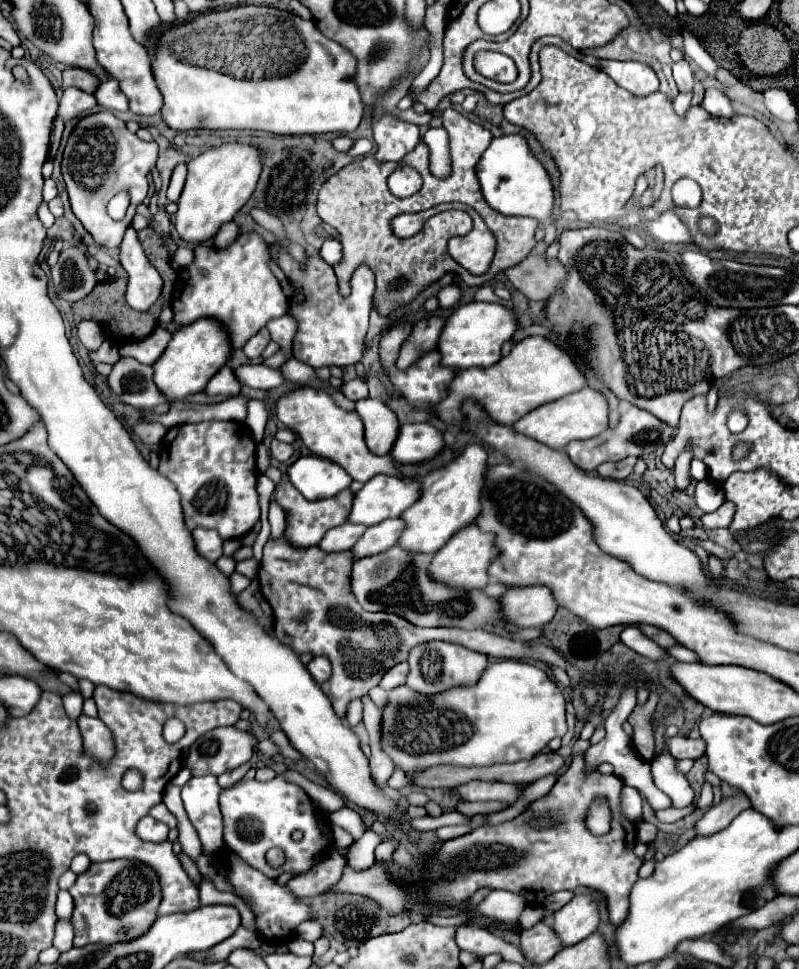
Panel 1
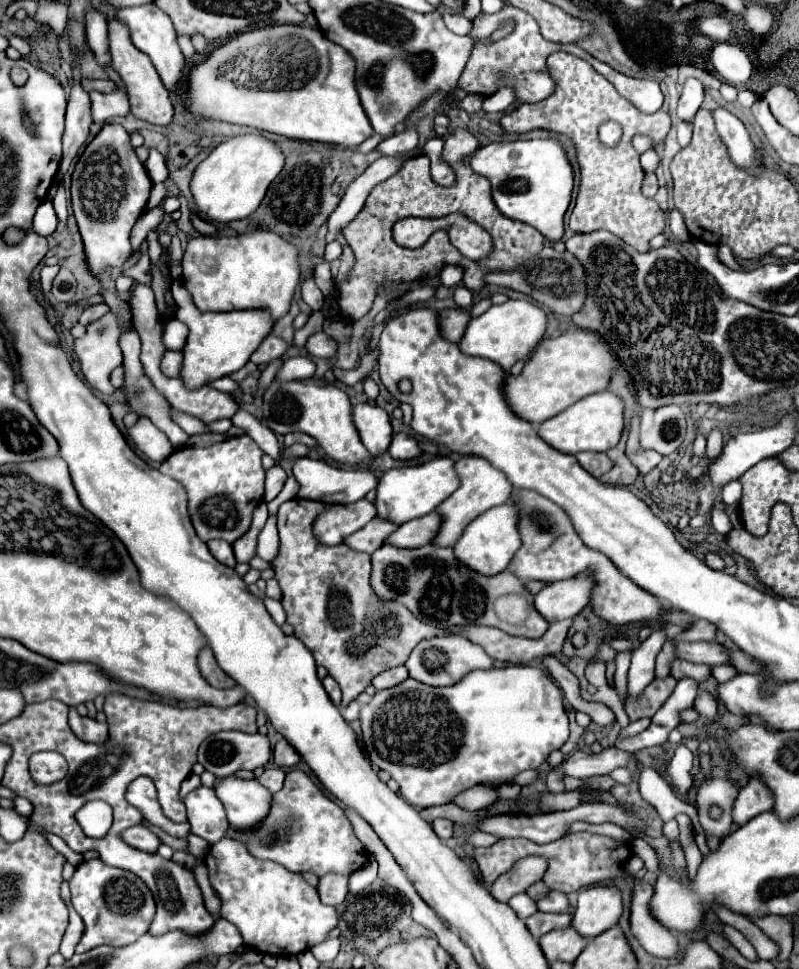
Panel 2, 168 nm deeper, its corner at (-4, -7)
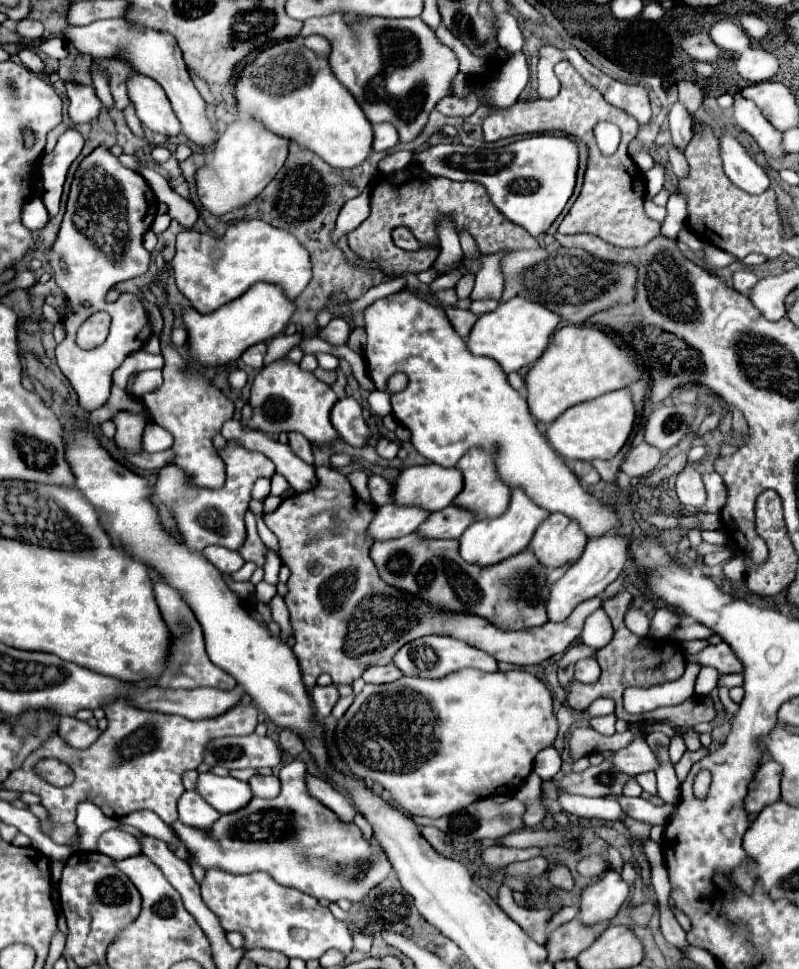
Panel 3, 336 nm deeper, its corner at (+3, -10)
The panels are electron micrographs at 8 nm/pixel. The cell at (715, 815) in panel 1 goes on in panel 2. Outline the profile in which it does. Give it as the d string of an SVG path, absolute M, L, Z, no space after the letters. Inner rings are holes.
M752 775L748 785L740 791L736 803L734 803L734 823L736 825L744 825L748 823L752 817L770 811L772 809L772 791L768 791L768 787L764 787L764 783L760 783L760 775Z

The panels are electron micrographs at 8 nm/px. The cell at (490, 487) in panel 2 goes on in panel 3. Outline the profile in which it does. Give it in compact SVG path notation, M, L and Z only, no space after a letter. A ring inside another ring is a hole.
M469 450L459 462L457 462L457 468L461 470L463 478L465 478L465 486L463 490L459 492L459 496L453 500L455 506L463 508L463 510L469 510L471 514L475 514L475 518L479 520L487 520L487 518L497 518L501 512L505 512L505 506L509 504L509 494L511 494L511 488L505 486L499 478L497 478L497 472L493 470L493 456L485 450Z

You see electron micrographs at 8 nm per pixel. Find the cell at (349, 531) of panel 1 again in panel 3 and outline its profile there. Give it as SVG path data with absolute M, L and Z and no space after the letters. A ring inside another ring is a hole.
M381 506L375 512L375 518L371 520L367 528L367 538L373 542L381 540L391 540L391 538L401 538L411 534L425 518L429 512L425 510L415 510L415 506Z

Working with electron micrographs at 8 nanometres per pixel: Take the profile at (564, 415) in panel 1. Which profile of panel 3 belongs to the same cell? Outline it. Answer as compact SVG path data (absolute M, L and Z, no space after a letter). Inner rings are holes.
M621 388L565 410L557 420L549 424L547 440L567 460L613 458L627 442L633 428L633 420L635 408L631 402L631 392L627 388Z

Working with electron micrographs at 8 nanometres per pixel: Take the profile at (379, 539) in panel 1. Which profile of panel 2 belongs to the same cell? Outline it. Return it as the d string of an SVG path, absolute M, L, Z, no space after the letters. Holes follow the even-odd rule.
M428 513L424 517L412 519L412 521L400 525L398 531L388 537L388 543L396 545L396 547L404 547L404 549L424 547L424 545L432 543L432 539L438 535L440 523L442 523L442 517L438 513Z

